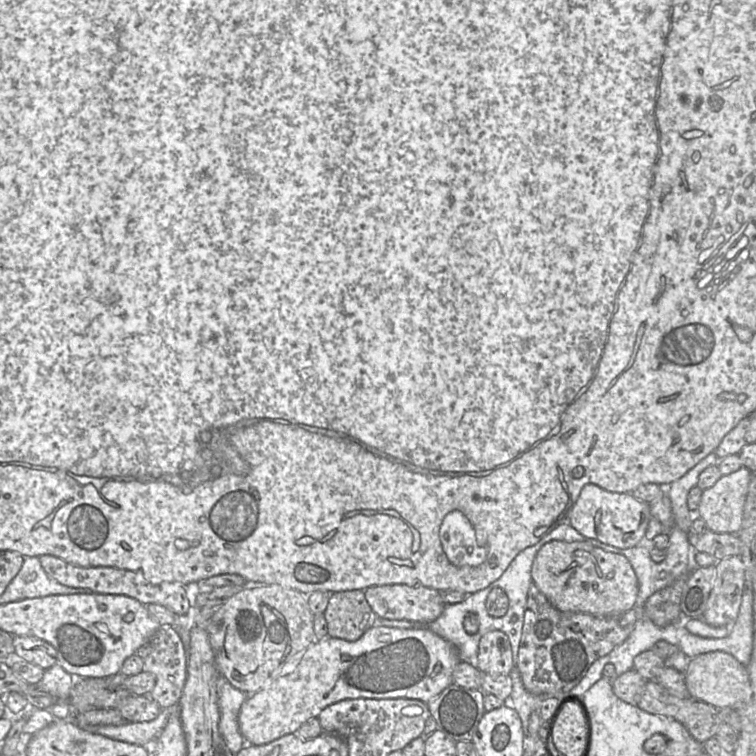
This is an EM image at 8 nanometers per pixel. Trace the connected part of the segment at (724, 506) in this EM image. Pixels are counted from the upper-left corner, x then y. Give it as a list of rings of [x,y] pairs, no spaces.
[[[742,466],[703,490],[695,515],[703,519],[708,530],[738,534],[751,477],[752,472]]]

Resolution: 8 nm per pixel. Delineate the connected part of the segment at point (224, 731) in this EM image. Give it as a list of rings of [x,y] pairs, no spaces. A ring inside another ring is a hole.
[[[221,674],[217,681],[217,695],[220,711],[219,730],[227,748],[237,754],[246,742],[238,727],[241,705],[250,696],[234,688]]]

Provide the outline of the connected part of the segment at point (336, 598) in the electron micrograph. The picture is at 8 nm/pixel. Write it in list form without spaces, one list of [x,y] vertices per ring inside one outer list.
[[[363,590],[334,592],[323,616],[327,623],[328,637],[346,641],[358,640],[374,626],[377,618]]]

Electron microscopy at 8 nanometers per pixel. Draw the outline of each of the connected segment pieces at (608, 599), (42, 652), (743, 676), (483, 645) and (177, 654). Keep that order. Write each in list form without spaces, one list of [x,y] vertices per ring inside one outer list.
[[[552,541],[536,554],[531,568],[532,583],[549,602],[563,612],[600,617],[619,617],[637,600],[638,580],[629,560],[585,542]]]
[[[14,636],[13,645],[17,657],[43,670],[57,664],[56,650],[51,644],[43,640],[33,637]]]
[[[711,651],[690,659],[684,672],[687,689],[692,698],[715,706],[738,710],[751,698],[751,685],[746,665],[724,651]]]
[[[493,630],[481,637],[475,666],[482,674],[509,675],[513,668],[513,652],[504,632]]]
[[[160,627],[149,639],[150,653],[143,660],[143,672],[155,676],[155,685],[149,697],[161,710],[179,703],[186,681],[186,650],[175,627]]]

